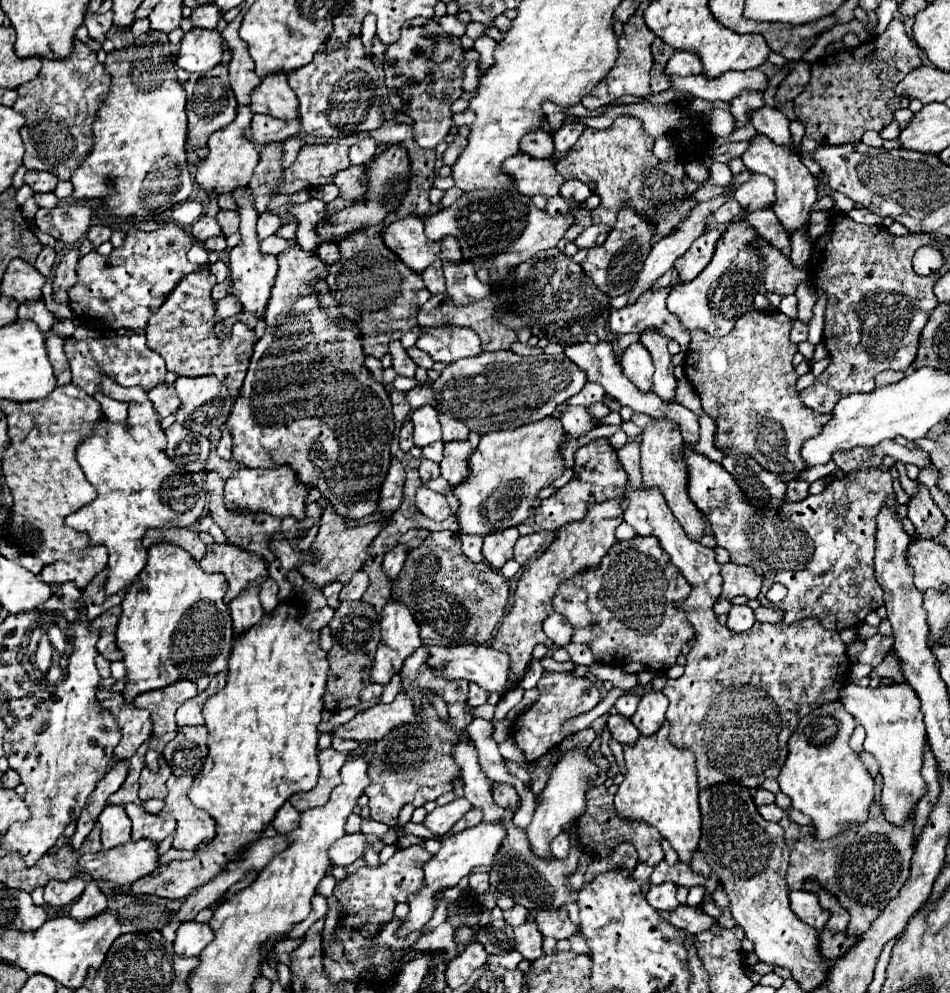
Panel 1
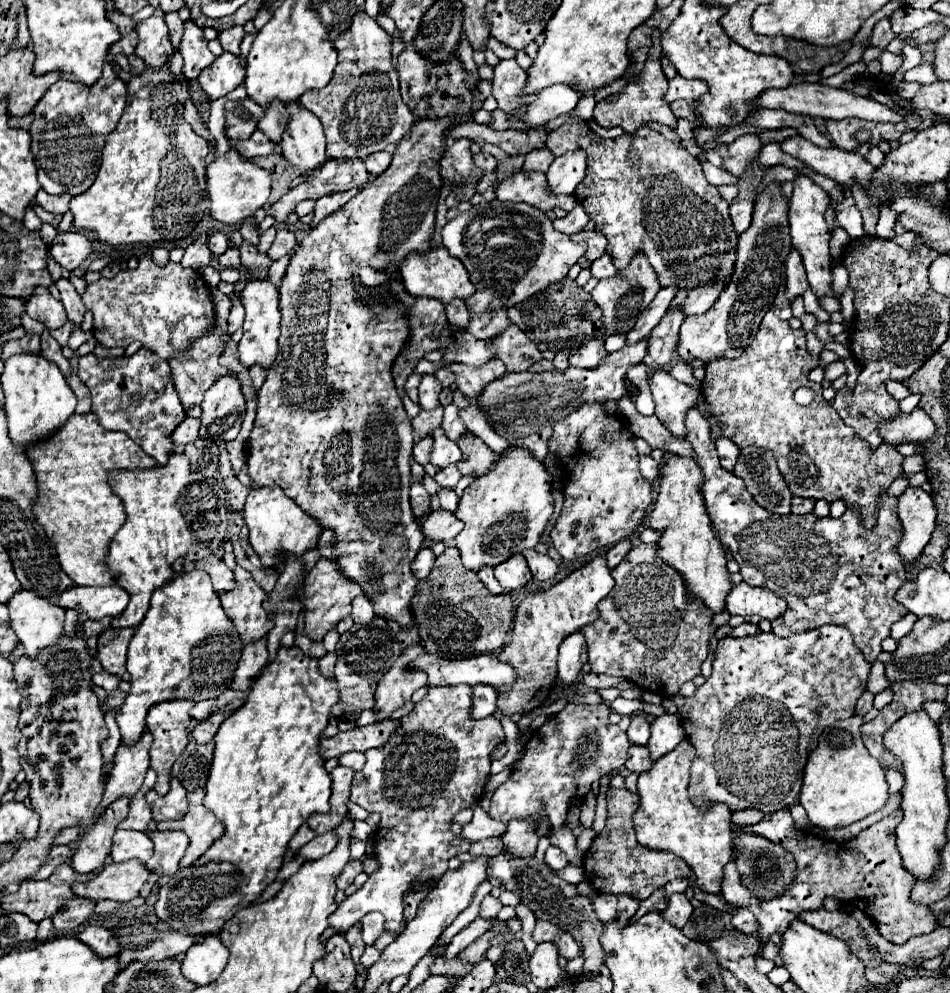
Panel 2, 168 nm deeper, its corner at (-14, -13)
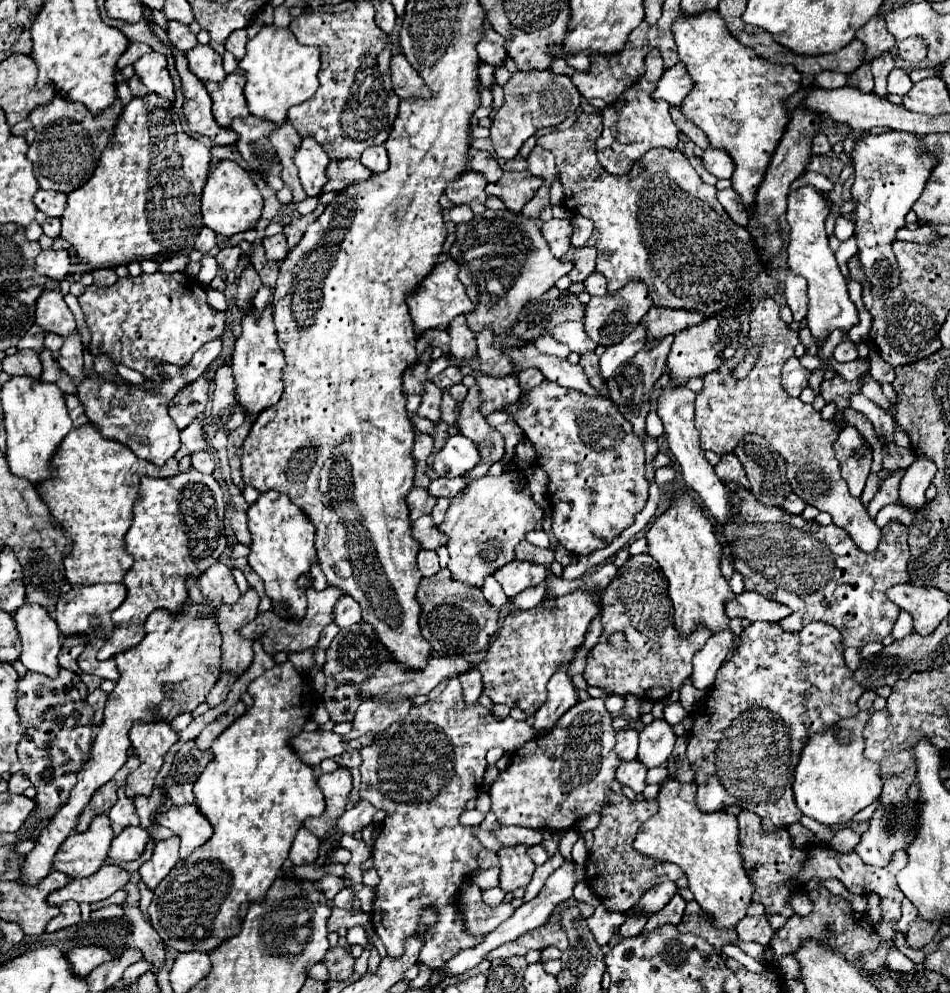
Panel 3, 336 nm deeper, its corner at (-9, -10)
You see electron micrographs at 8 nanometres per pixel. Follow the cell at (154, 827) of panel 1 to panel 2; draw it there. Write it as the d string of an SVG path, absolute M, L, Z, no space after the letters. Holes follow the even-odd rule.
M148 832L154 842L154 854L146 860L146 868L158 874L174 874L178 870L178 862L182 860L188 848L188 836L184 832Z

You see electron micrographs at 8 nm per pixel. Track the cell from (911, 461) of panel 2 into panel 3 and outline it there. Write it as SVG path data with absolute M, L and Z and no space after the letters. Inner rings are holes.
M903 471L893 473L891 477L887 477L887 479L883 481L879 493L877 493L875 499L869 503L869 509L867 509L867 513L869 513L871 519L877 517L877 513L879 513L881 507L899 501L899 481L901 481L901 475L903 475Z

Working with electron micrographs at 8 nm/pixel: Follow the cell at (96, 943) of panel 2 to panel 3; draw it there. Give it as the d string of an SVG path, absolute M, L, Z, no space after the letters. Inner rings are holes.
M75 947L67 955L75 977L87 977L95 967L113 959L105 947Z

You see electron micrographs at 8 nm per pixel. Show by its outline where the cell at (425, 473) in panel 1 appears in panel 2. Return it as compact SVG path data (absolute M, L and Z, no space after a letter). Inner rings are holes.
M438 488L438 502L440 502L440 508L450 512L458 508L458 496L454 494L452 488Z

